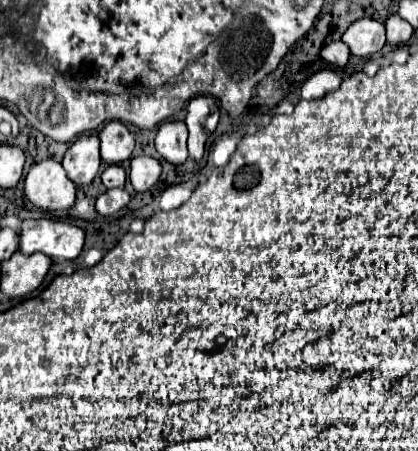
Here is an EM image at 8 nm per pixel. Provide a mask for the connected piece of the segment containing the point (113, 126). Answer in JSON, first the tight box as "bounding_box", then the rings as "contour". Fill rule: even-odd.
{"bounding_box":[101,121,135,165],"contour":[[[109,121],[101,131],[101,161],[105,165],[119,165],[131,159],[135,139],[121,121]]]}

